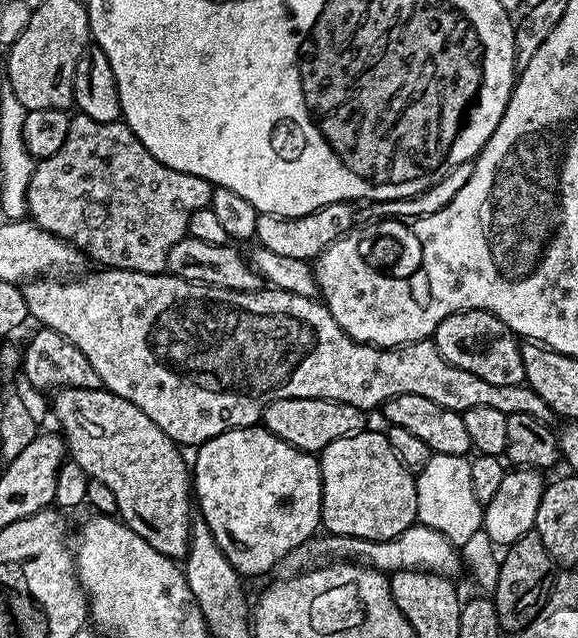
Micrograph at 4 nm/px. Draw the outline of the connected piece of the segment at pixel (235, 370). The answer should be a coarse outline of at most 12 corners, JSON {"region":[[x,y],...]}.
{"region":[[103,268],[22,285],[180,446],[281,398],[551,407],[326,304]]}

